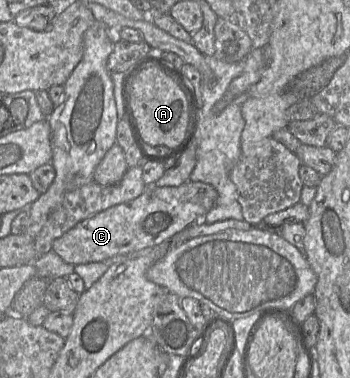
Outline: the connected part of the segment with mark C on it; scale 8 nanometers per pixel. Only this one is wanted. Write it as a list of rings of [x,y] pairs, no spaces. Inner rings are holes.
[[[188,180],[180,186],[147,186],[137,198],[98,212],[75,225],[53,242],[52,251],[66,263],[80,265],[153,247],[204,218],[217,199],[217,190],[204,182]]]

